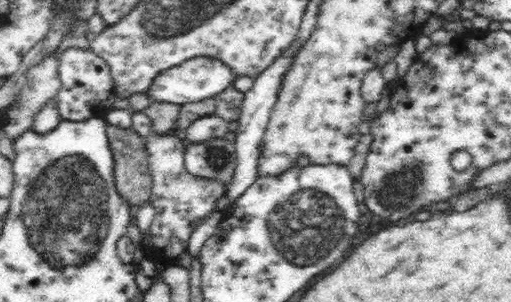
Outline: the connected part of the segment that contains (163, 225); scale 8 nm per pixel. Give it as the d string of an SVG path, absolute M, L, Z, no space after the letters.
M170 134L152 135L144 138L149 150L150 170L153 186L148 199L154 207L155 216L149 227L152 236L153 260L166 260L171 266L180 253L188 247L194 221L206 221L212 213L218 211L215 201L223 193L221 183L212 179L203 179L192 175L185 166L185 147L182 140Z

